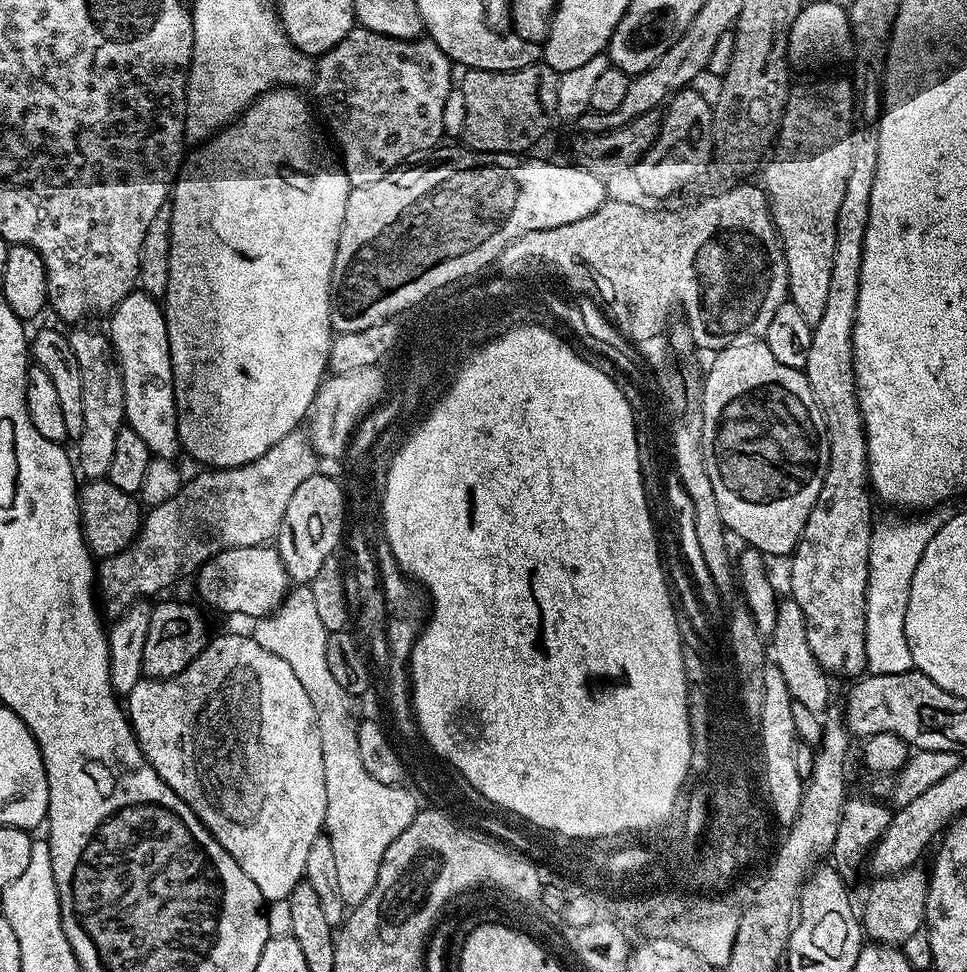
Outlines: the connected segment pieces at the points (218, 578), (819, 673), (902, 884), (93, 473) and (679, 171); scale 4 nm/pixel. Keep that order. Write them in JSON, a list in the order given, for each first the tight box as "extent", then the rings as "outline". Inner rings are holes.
[{"extent":[195,546,289,616],"outline":[[[272,546],[231,548],[205,560],[195,573],[196,592],[220,612],[241,612],[244,616],[269,616],[284,603],[289,591],[288,571],[279,552]]]},{"extent":[770,598,832,712],"outline":[[[791,598],[780,600],[778,619],[774,622],[774,630],[770,637],[770,660],[778,666],[778,670],[782,670],[782,678],[786,678],[786,686],[793,701],[803,711],[804,708],[808,712],[829,711],[828,703],[832,700],[832,688],[828,685],[829,673],[825,672],[818,658],[814,658],[813,652],[810,651],[810,641],[806,638],[806,617],[802,614],[798,602]]]},{"extent":[862,866,929,946],"outline":[[[920,866],[907,868],[904,872],[873,879],[872,889],[862,904],[862,927],[865,937],[877,944],[904,946],[904,943],[923,929],[926,924],[929,873]]]},{"extent":[67,326,126,480],"outline":[[[76,326],[67,333],[68,341],[70,342],[70,350],[74,350],[74,358],[78,362],[78,370],[82,374],[82,411],[83,411],[83,425],[82,425],[82,434],[78,441],[78,447],[76,456],[74,452],[74,460],[80,463],[80,468],[78,467],[78,472],[81,477],[87,478],[88,480],[102,480],[105,479],[110,470],[110,461],[114,458],[114,446],[118,443],[118,430],[125,427],[126,421],[124,419],[124,382],[120,379],[120,369],[114,359],[114,353],[110,347],[110,340],[103,331],[95,332],[92,328],[84,328],[88,326]]]},{"extent":[634,90,714,200],"outline":[[[681,90],[667,101],[660,121],[660,133],[650,150],[634,169],[636,184],[648,196],[664,200],[675,188],[692,184],[714,160],[712,147],[713,105],[700,92]],[[668,108],[668,109],[667,109]]]}]

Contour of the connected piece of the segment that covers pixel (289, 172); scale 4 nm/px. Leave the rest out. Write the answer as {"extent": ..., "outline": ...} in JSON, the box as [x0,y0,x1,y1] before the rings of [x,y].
{"extent":[162,86,350,468],"outline":[[[281,86],[272,88],[269,92],[261,94],[255,102],[247,108],[244,115],[239,120],[231,123],[226,128],[220,129],[211,140],[199,145],[196,152],[185,159],[180,174],[172,185],[172,195],[170,197],[170,207],[172,209],[172,221],[170,222],[170,282],[168,292],[162,298],[164,317],[166,318],[166,330],[168,331],[168,341],[170,342],[170,362],[172,363],[172,381],[174,382],[174,394],[176,395],[176,429],[180,435],[180,443],[183,451],[189,452],[200,466],[208,468],[233,468],[242,466],[246,462],[254,462],[254,458],[262,458],[274,442],[282,442],[286,434],[297,431],[305,423],[306,417],[312,410],[312,403],[316,397],[316,391],[320,389],[320,383],[324,381],[326,369],[328,368],[328,355],[332,345],[332,319],[330,318],[330,290],[332,289],[332,271],[334,270],[334,258],[338,250],[338,234],[342,230],[342,218],[346,218],[346,202],[350,185],[348,176],[344,173],[341,161],[338,159],[334,148],[328,145],[329,137],[324,137],[320,133],[320,128],[316,125],[316,120],[312,117],[312,108],[299,96],[297,89],[292,86]]]}

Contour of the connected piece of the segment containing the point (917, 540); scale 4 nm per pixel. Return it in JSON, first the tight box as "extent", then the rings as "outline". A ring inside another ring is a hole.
{"extent":[866,506,950,674],"outline":[[[936,506],[923,514],[912,514],[909,520],[899,520],[892,516],[889,520],[875,521],[870,538],[870,558],[868,559],[868,585],[866,586],[866,662],[871,674],[902,674],[913,671],[910,646],[906,642],[906,606],[910,602],[910,586],[914,570],[934,534],[948,521],[950,512],[947,507]]]}

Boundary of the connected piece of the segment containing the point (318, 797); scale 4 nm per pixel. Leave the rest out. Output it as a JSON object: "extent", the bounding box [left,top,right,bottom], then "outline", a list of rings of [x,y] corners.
{"extent":[126,635,326,901],"outline":[[[251,635],[220,636],[209,639],[204,649],[184,667],[177,676],[165,680],[149,680],[142,678],[126,696],[126,711],[128,721],[132,723],[132,733],[140,743],[144,757],[154,766],[158,778],[178,794],[194,810],[197,818],[210,830],[210,834],[242,866],[246,878],[258,886],[265,901],[287,901],[288,896],[305,879],[306,858],[309,857],[310,846],[314,840],[325,831],[324,819],[326,818],[326,766],[322,766],[322,738],[318,738],[318,718],[314,714],[314,706],[310,697],[306,695],[302,682],[298,682],[294,670],[290,670],[287,662],[282,662],[278,654],[270,654],[263,646],[258,646]]]}

